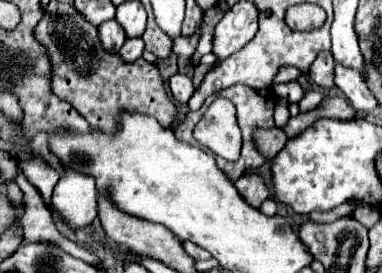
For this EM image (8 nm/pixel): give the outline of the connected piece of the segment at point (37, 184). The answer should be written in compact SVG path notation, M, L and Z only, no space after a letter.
M27 157L19 159L19 169L27 177L27 181L41 193L45 205L51 205L51 193L55 183L59 181L59 171L47 165L41 157Z

